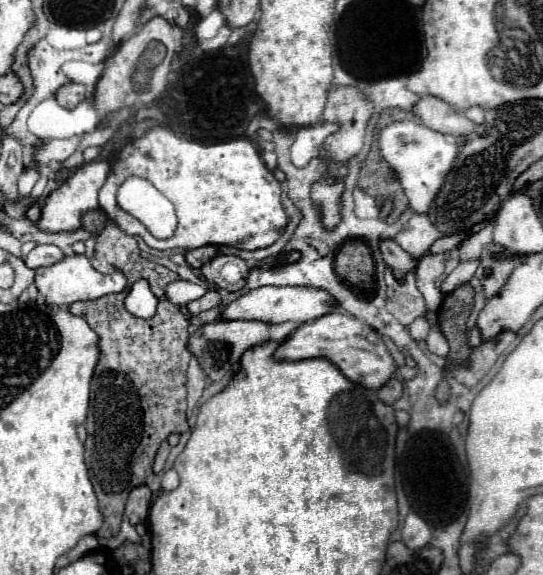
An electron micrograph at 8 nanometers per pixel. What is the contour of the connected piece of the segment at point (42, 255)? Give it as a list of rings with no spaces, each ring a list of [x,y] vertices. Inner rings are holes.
[[[38,245],[34,247],[26,257],[26,265],[32,267],[32,269],[38,269],[38,267],[48,267],[48,265],[54,265],[58,263],[60,259],[64,259],[64,251],[56,245]]]

